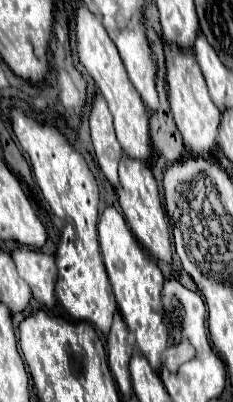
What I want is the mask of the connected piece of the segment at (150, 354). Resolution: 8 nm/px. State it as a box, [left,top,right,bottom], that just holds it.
[99,208,167,370]

